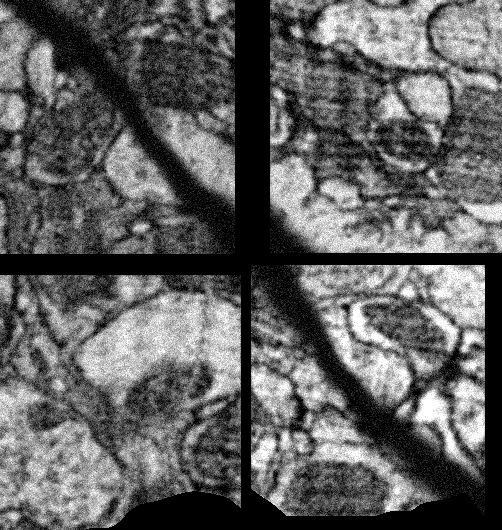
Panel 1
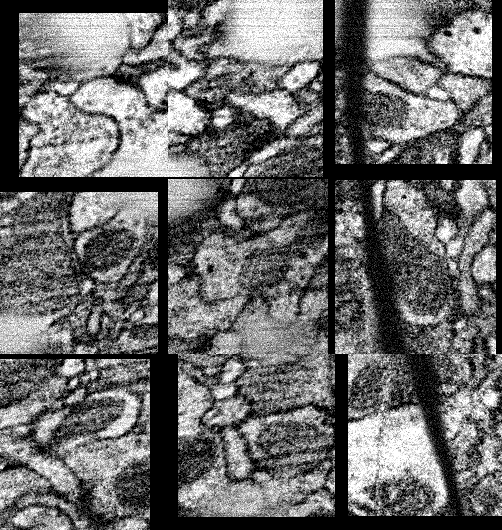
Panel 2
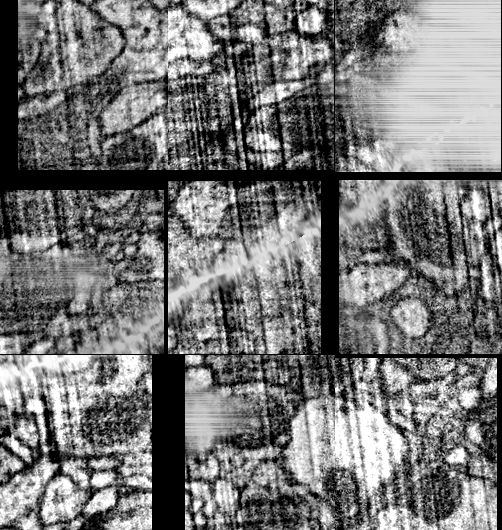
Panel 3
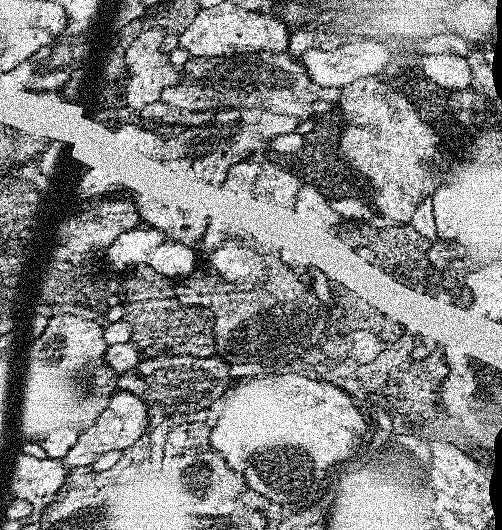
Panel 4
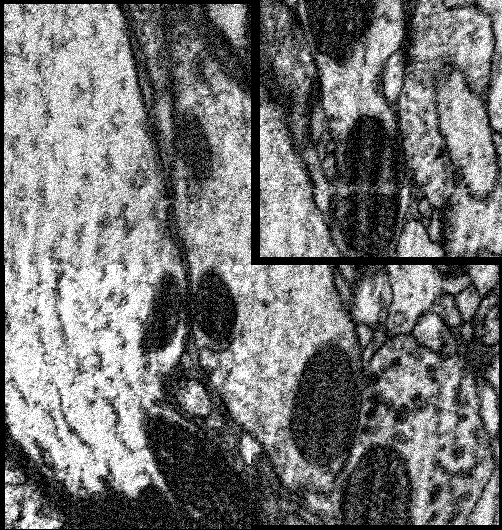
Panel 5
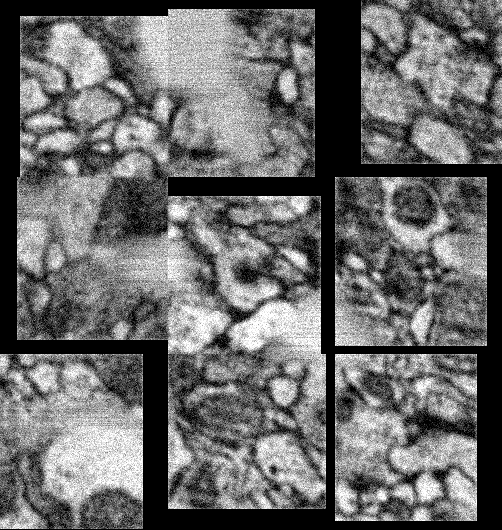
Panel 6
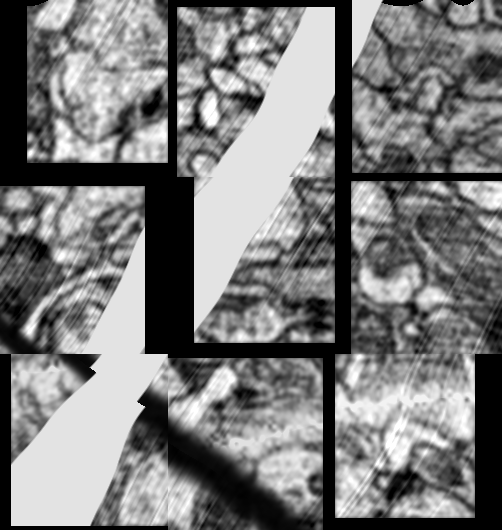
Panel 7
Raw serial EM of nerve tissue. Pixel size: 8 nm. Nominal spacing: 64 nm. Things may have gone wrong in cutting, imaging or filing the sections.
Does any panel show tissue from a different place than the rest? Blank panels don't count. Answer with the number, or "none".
5

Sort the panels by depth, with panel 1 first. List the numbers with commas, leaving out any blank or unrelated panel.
1, 2, 3, 4, 6, 7

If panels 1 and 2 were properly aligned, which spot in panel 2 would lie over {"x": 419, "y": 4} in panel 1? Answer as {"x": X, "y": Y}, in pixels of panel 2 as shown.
{"x": 131, "y": 116}

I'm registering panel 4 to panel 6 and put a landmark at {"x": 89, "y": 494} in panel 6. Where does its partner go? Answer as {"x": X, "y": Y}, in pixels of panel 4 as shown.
{"x": 310, "y": 455}

